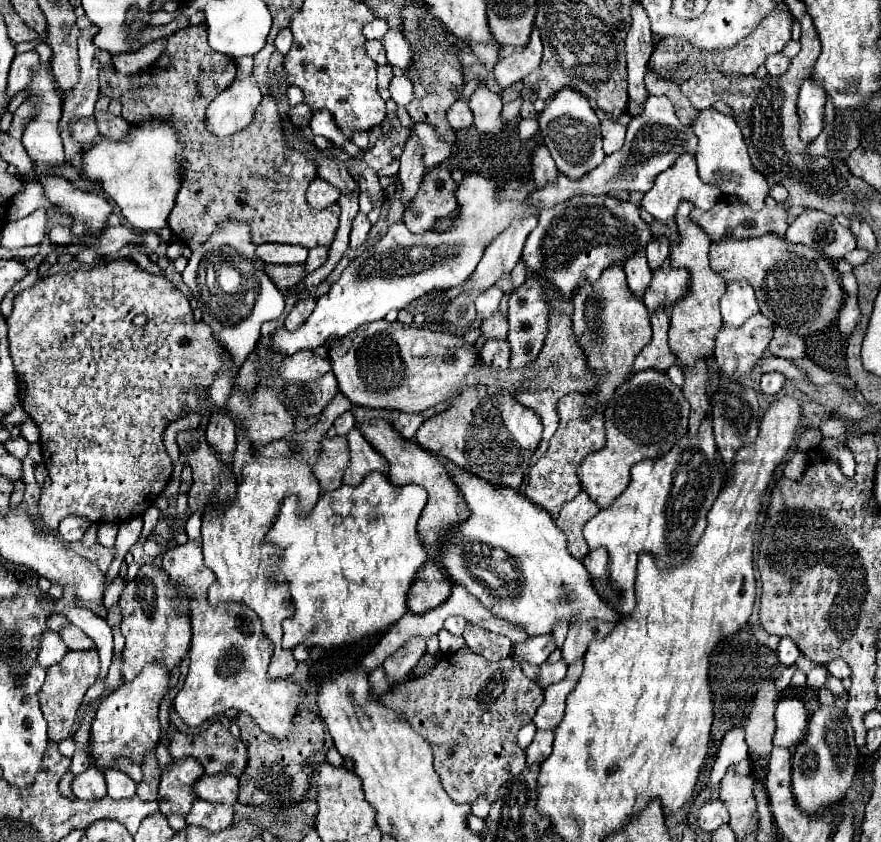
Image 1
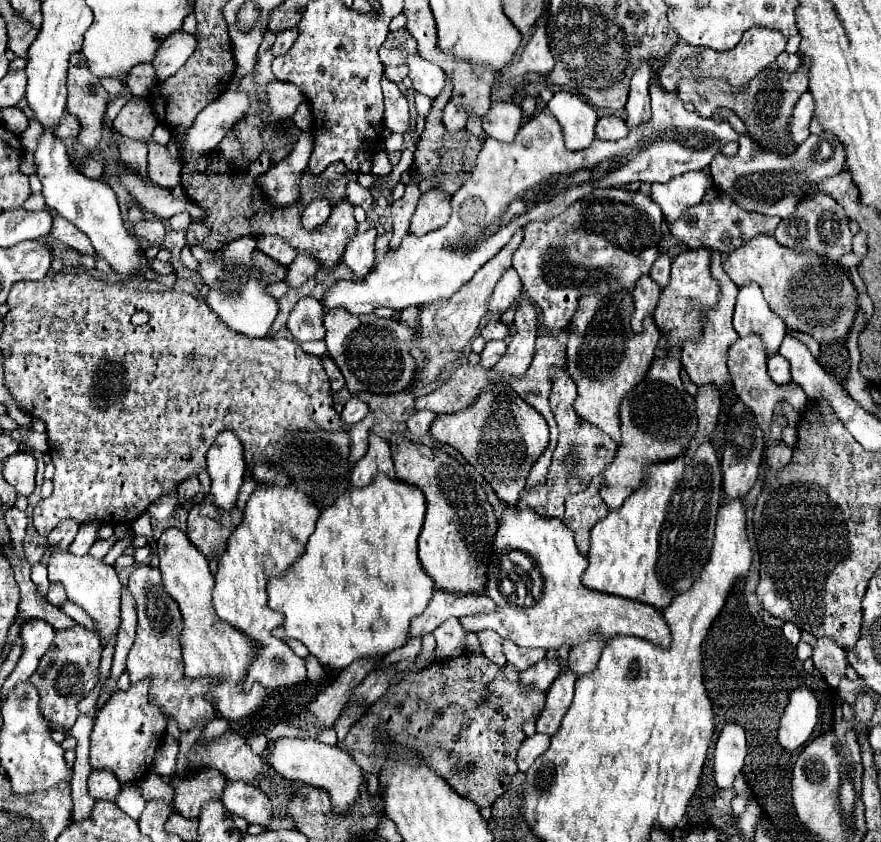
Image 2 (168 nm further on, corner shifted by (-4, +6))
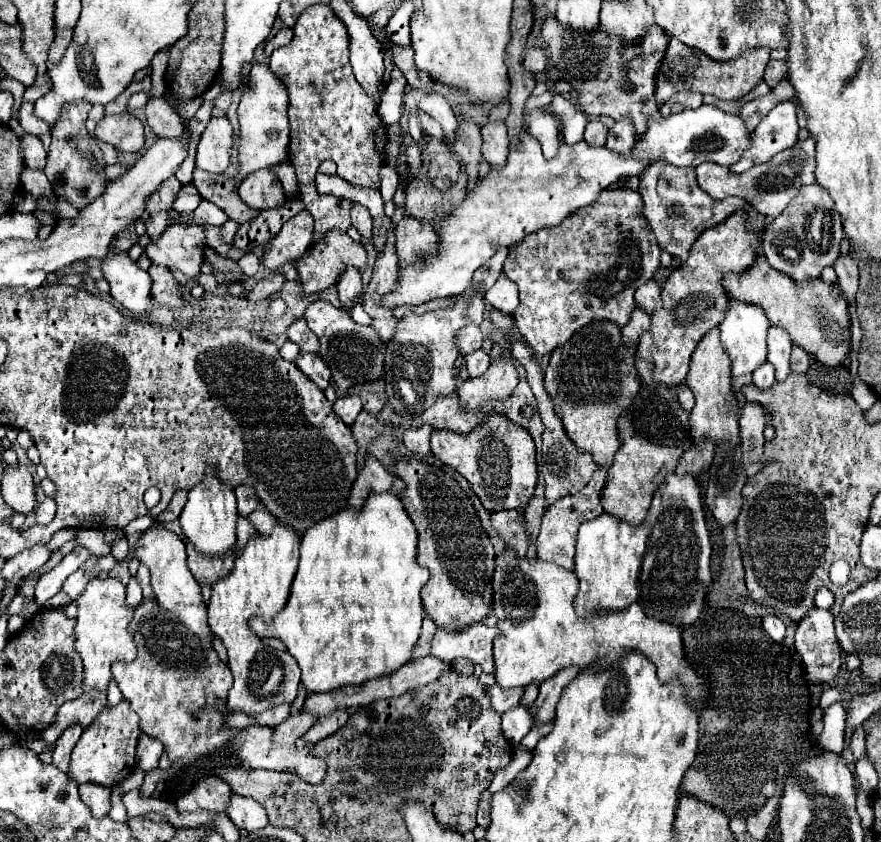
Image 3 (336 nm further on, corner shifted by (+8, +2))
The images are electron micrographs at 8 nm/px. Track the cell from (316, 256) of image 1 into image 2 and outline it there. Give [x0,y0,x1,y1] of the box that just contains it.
[285,252,319,288]

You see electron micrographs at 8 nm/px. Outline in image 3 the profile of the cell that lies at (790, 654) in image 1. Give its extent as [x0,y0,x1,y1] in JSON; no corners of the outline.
[761,614,785,642]

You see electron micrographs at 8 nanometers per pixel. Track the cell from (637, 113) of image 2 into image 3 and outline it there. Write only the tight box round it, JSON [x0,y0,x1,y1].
[605,120,635,156]

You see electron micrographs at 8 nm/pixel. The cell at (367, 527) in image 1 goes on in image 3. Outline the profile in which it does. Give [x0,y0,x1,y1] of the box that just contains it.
[251,492,429,692]

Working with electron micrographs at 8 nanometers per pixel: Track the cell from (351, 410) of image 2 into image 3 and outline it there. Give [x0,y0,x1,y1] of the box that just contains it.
[333,396,363,426]

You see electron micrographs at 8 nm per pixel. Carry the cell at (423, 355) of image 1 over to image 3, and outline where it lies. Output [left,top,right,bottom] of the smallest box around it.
[305,300,385,390]

